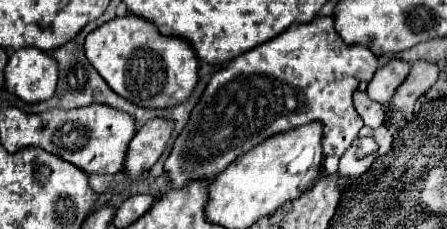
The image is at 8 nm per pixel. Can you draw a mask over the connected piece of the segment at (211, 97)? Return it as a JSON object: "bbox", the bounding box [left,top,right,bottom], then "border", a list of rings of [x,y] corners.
{"bbox":[165,16,379,188],"border":[[[317,16],[309,24],[291,24],[273,40],[215,72],[165,162],[171,186],[181,188],[195,178],[209,180],[265,138],[313,120],[323,122],[323,154],[343,156],[363,128],[351,96],[361,80],[373,78],[379,62],[369,48],[345,44],[341,36],[333,34],[331,16]]]}

